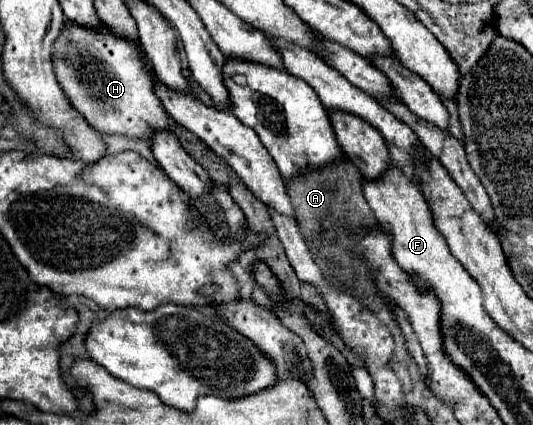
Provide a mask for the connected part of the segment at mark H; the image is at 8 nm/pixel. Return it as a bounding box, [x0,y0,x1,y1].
[50,19,228,173]

